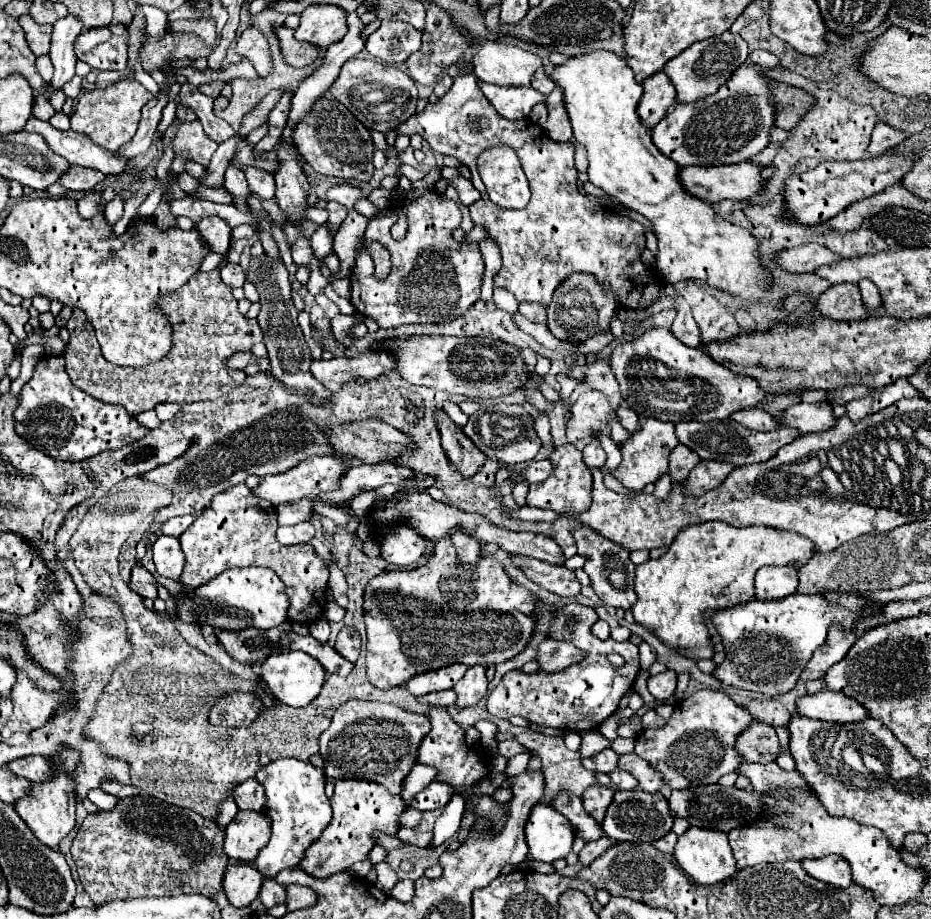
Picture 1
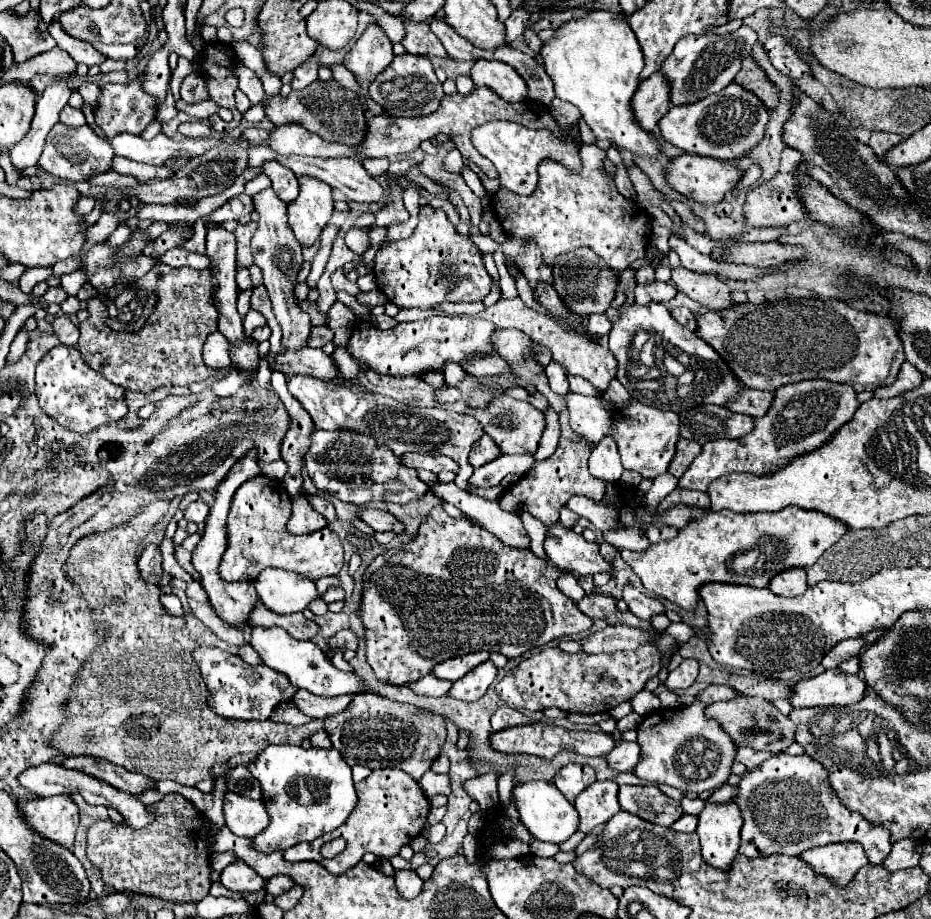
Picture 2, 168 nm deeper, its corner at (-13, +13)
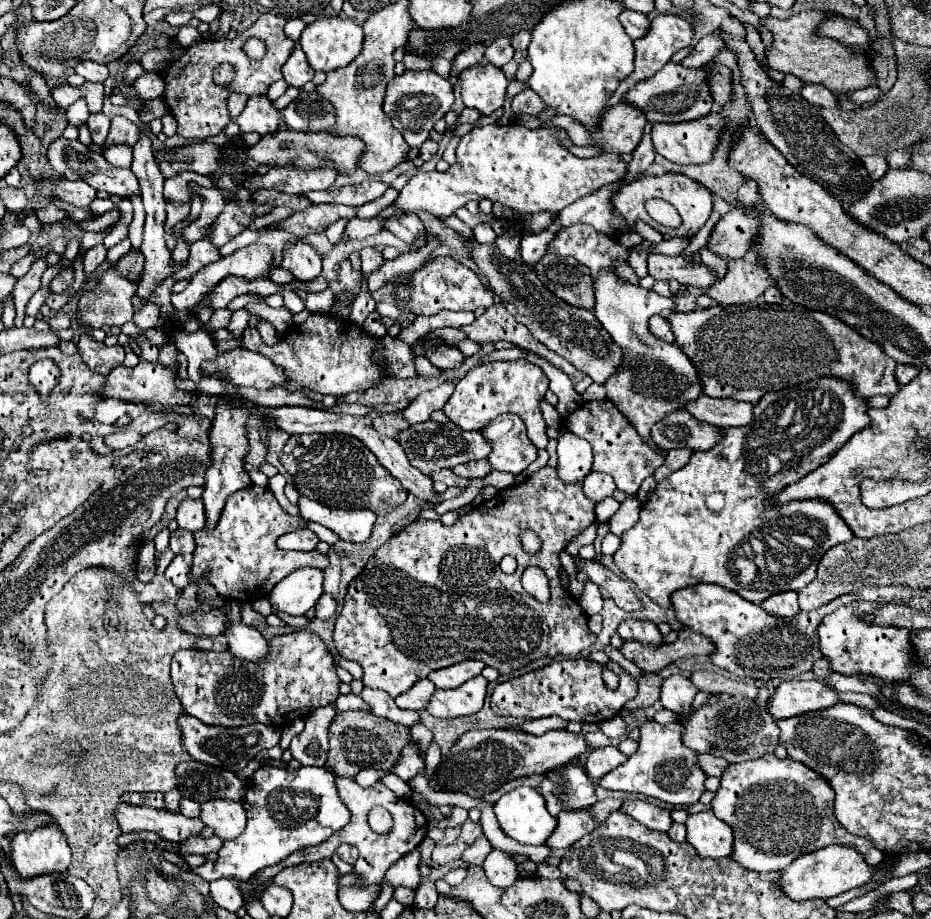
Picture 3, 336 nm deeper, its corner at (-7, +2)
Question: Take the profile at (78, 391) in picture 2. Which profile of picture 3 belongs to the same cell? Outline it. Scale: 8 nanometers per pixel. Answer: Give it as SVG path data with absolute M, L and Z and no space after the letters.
M42 359L30 367L28 379L32 387L36 387L36 393L40 395L40 399L46 403L52 395L52 389L60 381L60 369L56 369L56 363L52 359Z

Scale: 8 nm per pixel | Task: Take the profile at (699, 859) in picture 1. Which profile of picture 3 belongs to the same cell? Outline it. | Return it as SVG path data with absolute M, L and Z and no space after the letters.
M712 811L690 815L686 821L686 841L694 845L702 859L720 859L732 853L732 829Z

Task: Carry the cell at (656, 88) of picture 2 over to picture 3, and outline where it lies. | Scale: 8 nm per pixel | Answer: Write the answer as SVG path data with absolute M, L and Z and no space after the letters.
M618 103L610 107L594 133L594 141L610 153L632 153L642 139L642 131L648 119L630 103Z

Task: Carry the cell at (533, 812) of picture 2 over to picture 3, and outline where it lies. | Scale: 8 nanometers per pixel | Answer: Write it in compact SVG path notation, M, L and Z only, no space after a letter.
M518 787L502 795L500 801L494 805L494 813L502 831L522 845L546 845L548 835L552 835L552 831L556 829L556 817L546 811L544 797L532 787Z

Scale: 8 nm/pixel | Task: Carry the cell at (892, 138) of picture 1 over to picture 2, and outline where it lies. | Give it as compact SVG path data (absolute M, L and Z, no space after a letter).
M874 132L874 136L870 138L870 146L874 148L874 152L878 156L884 156L892 146L900 144L902 142L902 136L896 136L896 134L884 134L884 132Z

